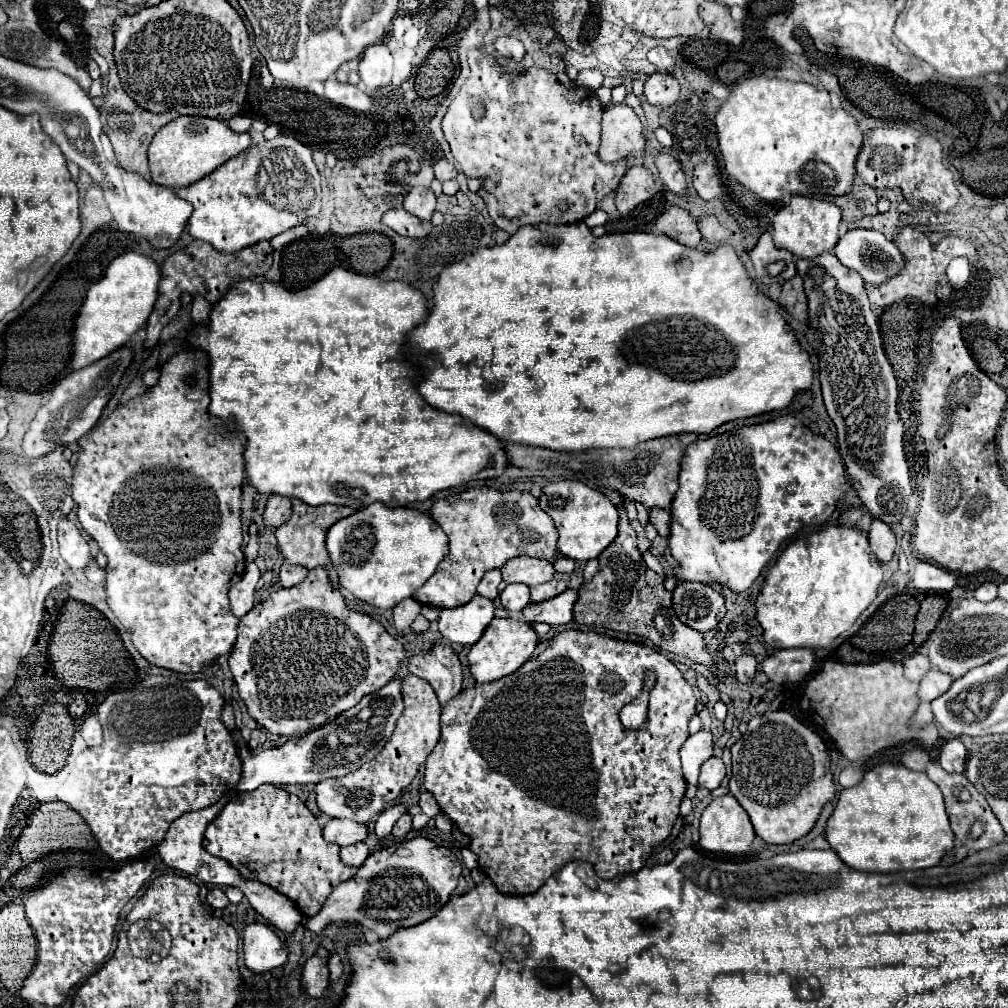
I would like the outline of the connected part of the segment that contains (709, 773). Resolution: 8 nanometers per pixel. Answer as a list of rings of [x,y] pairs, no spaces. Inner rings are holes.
[[[708,758],[702,766],[700,766],[700,786],[714,790],[720,786],[720,782],[724,780],[726,772],[724,772],[724,762],[720,758]]]

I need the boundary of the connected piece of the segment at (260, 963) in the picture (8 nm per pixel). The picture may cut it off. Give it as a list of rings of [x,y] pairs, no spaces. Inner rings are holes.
[[[252,922],[244,928],[244,962],[252,972],[266,972],[282,966],[290,956],[286,942],[266,922]]]

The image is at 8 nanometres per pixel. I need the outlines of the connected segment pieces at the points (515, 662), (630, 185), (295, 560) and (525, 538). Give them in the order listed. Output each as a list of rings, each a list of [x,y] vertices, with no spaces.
[[[494,618],[490,626],[484,630],[484,636],[468,652],[470,674],[478,684],[488,684],[502,676],[508,676],[516,672],[532,656],[536,644],[538,644],[538,636],[530,628],[530,624],[512,618]]]
[[[632,166],[622,176],[616,188],[616,208],[622,216],[628,216],[638,204],[650,200],[656,194],[652,172],[644,166]]]
[[[292,500],[292,518],[282,524],[280,528],[276,528],[276,540],[278,540],[278,550],[282,552],[284,560],[288,564],[300,564],[306,566],[308,570],[314,570],[316,566],[326,566],[326,572],[330,574],[332,570],[332,562],[328,558],[328,552],[324,548],[324,538],[326,538],[326,530],[338,522],[340,516],[340,508],[332,506],[332,504],[322,504],[322,506],[308,506],[302,500]]]
[[[492,488],[468,490],[460,500],[438,500],[432,506],[432,518],[448,534],[450,554],[444,558],[444,564],[438,566],[432,578],[420,586],[418,592],[414,592],[414,598],[418,594],[418,602],[422,604],[438,608],[466,604],[476,594],[480,578],[492,568],[502,568],[504,562],[514,556],[524,554],[544,558],[548,562],[556,558],[556,526],[552,524],[552,518],[542,512],[538,500],[530,492],[498,492]]]

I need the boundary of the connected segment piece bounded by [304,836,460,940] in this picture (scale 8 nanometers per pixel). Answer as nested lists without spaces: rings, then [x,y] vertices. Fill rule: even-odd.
[[[416,836],[402,840],[396,846],[386,846],[368,856],[352,880],[340,882],[328,896],[324,908],[304,926],[312,932],[322,932],[330,922],[356,922],[374,930],[380,940],[386,940],[402,928],[416,926],[438,914],[454,892],[460,876],[460,860],[438,846],[434,840]]]

